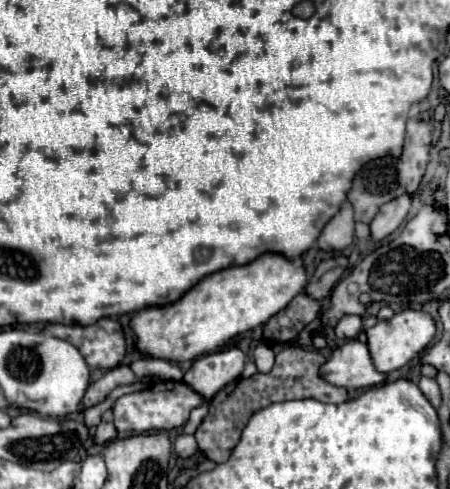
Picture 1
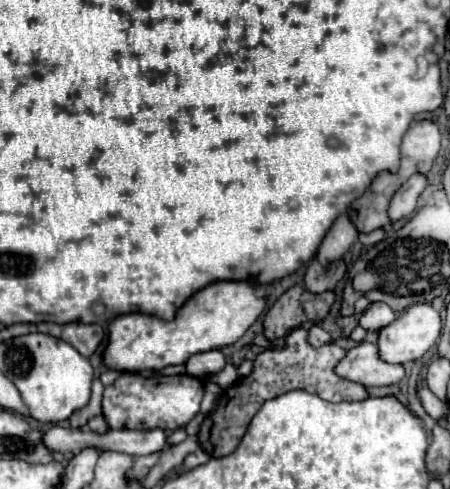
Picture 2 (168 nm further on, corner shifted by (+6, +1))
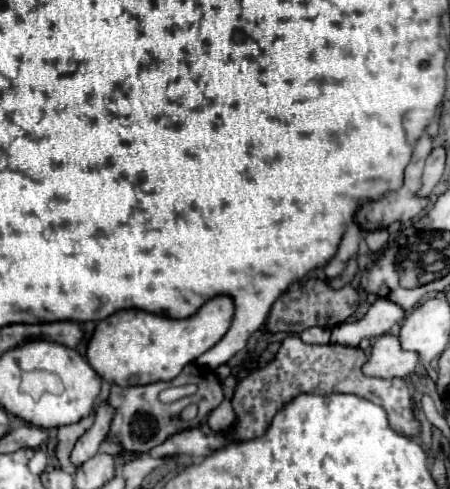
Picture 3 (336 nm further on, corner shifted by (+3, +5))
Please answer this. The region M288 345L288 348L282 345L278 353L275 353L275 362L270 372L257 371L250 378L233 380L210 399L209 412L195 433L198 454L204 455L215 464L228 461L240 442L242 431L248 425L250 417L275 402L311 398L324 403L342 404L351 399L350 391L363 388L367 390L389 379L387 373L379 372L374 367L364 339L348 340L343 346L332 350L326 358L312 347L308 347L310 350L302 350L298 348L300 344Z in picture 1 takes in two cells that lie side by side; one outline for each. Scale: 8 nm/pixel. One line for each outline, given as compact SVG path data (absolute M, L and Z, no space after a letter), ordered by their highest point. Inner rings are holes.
M364 339L348 340L343 346L332 350L327 362L321 366L320 373L326 382L349 391L363 388L367 390L389 379L387 373L379 372L374 367Z
M300 344L288 345L288 348L282 345L278 353L275 353L275 362L270 372L257 371L250 378L240 377L233 380L210 399L209 412L195 433L198 454L204 455L215 464L228 461L240 442L242 431L248 425L250 417L275 402L311 398L324 403L342 404L351 399L348 389L334 386L322 378L320 368L327 362L327 357L325 358L319 350L312 347L308 347L310 350L302 350L298 348Z

